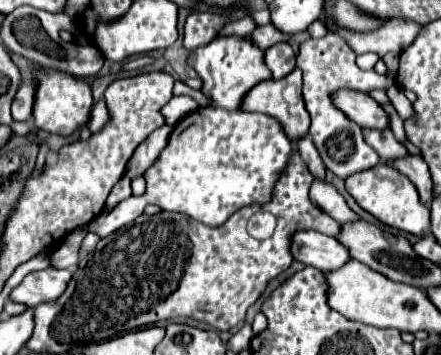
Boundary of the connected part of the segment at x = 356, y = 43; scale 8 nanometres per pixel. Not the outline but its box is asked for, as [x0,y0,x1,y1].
[332,19,422,57]

